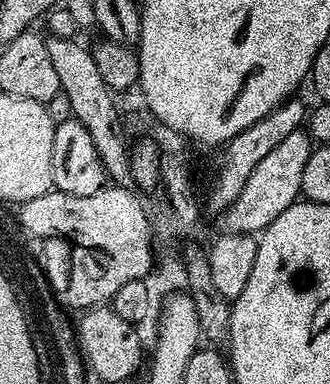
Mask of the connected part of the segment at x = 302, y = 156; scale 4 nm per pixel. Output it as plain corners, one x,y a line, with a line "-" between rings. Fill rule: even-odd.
307,130
290,133
250,173
242,193
234,205
230,205
222,216
224,231
256,235
268,228
278,213
286,213
292,203
301,198
302,173
314,150
314,140

